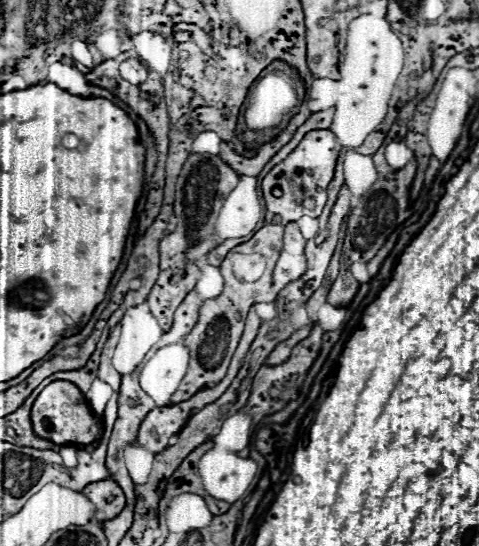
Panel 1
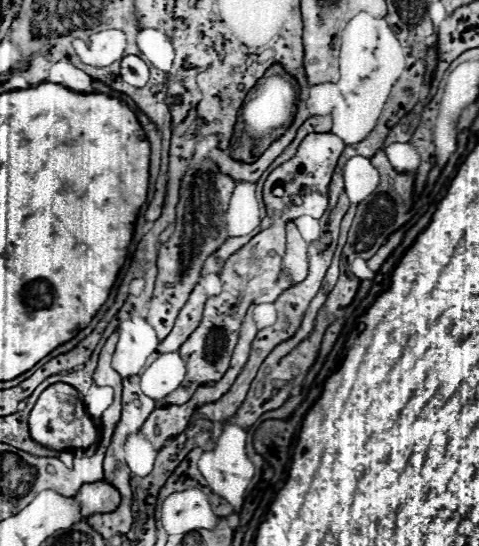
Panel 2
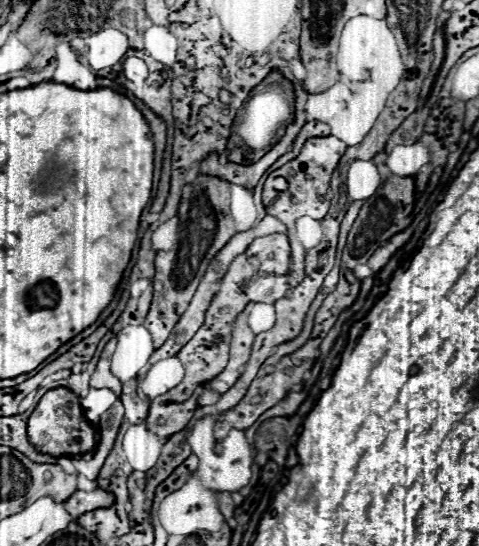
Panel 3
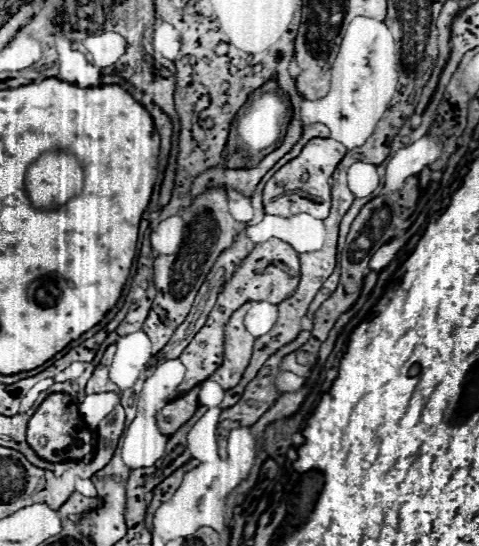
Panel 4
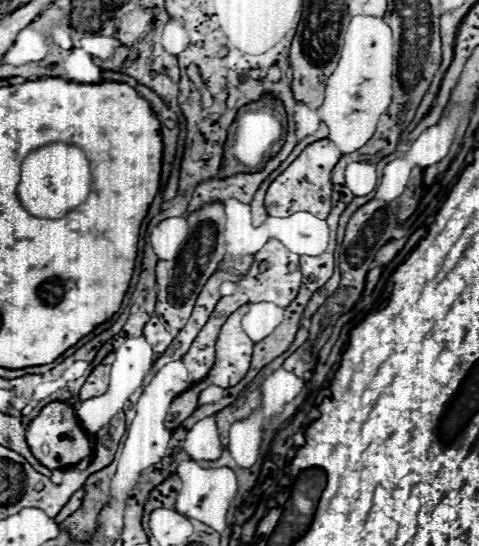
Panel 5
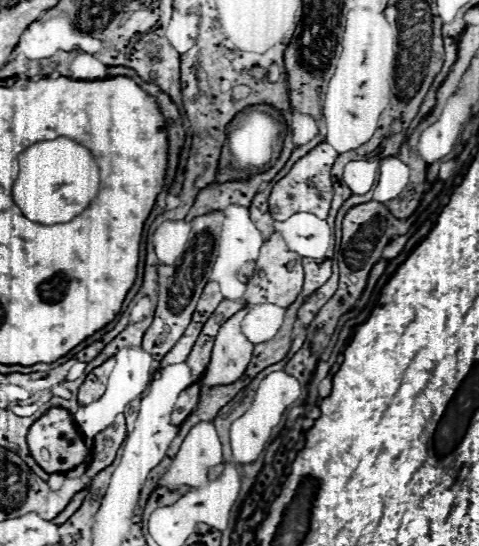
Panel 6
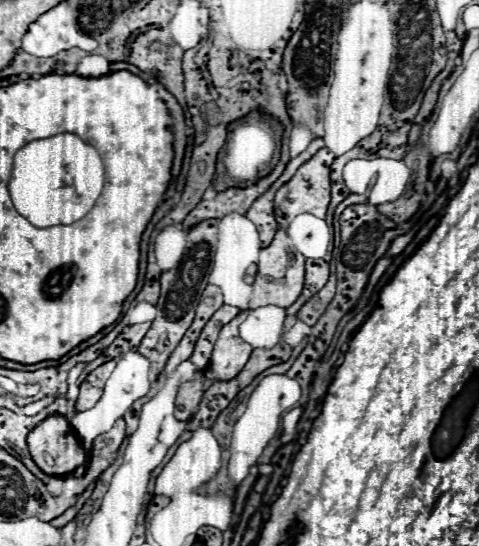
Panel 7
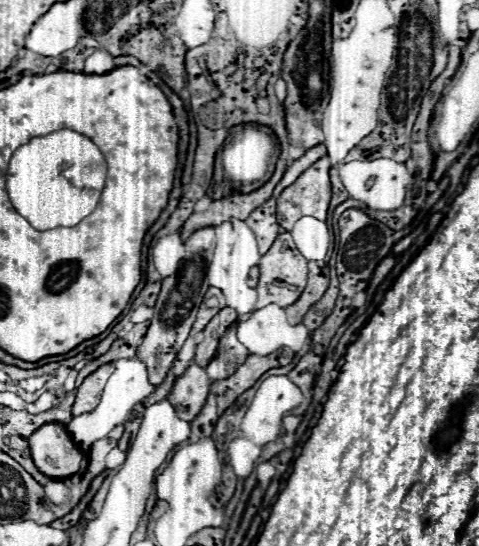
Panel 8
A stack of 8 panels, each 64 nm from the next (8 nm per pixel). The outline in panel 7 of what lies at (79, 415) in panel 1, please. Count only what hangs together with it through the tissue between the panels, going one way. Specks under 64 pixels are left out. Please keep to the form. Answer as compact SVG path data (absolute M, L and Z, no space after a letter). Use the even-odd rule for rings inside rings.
M60 414L48 416L30 430L28 448L32 460L50 476L74 472L86 462L84 446L70 422Z

